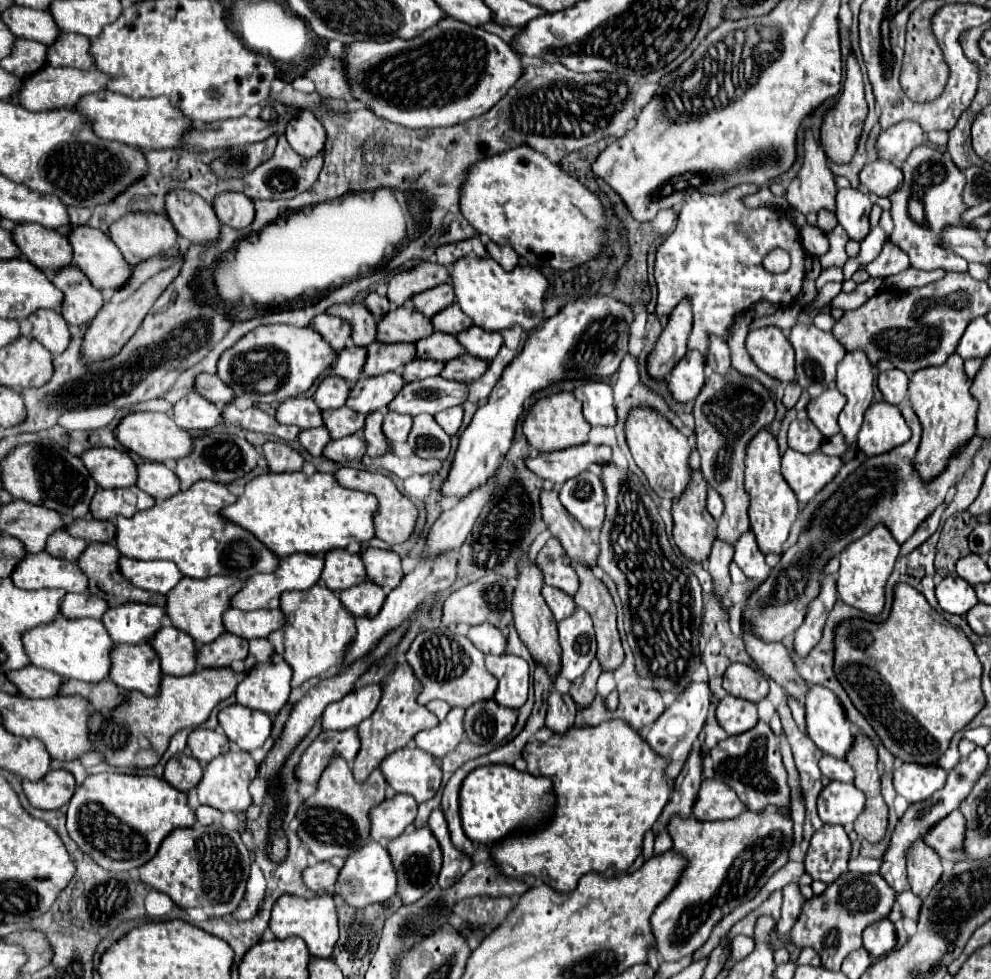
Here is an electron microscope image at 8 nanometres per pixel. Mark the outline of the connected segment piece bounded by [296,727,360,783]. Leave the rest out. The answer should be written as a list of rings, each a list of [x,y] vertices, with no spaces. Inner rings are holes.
[[[356,727],[348,731],[322,731],[306,749],[296,769],[300,783],[316,783],[334,757],[342,757],[352,763],[358,749],[360,739]]]

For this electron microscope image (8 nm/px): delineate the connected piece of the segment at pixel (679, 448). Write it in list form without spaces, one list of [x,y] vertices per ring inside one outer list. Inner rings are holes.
[[[638,407],[630,413],[626,421],[626,441],[630,447],[630,453],[636,461],[636,465],[642,469],[646,475],[652,491],[666,501],[676,501],[684,489],[690,483],[692,475],[692,465],[690,465],[690,455],[692,447],[688,443],[688,437],[684,437],[676,427],[668,423],[660,413],[648,409],[648,407]]]

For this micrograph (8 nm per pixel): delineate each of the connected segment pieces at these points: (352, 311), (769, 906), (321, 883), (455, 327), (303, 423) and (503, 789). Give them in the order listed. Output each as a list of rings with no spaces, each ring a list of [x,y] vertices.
[[[350,303],[350,305],[332,305],[328,313],[342,317],[350,321],[352,325],[352,341],[360,347],[368,347],[376,343],[376,317],[368,313],[368,309],[360,303]]]
[[[774,891],[770,897],[768,897],[768,901],[764,901],[758,909],[754,910],[751,913],[754,913],[756,917],[760,917],[760,915],[770,915],[770,917],[780,917],[780,905],[782,905],[782,891]]]
[[[316,863],[314,867],[308,867],[304,871],[304,883],[312,889],[312,891],[320,891],[326,889],[330,891],[336,883],[340,869],[334,867],[332,863]]]
[[[452,303],[450,307],[446,307],[442,313],[436,313],[432,317],[432,325],[436,331],[444,331],[450,335],[458,335],[462,331],[466,331],[468,327],[472,327],[472,319],[468,319],[458,303]]]
[[[294,397],[288,399],[280,405],[276,419],[282,425],[296,425],[300,429],[312,429],[312,427],[322,427],[322,409],[316,407],[314,399],[310,397]]]
[[[484,765],[474,769],[462,783],[460,815],[464,833],[470,841],[496,845],[510,835],[530,833],[552,819],[554,793],[546,777],[534,777],[528,771],[518,771],[512,765]]]

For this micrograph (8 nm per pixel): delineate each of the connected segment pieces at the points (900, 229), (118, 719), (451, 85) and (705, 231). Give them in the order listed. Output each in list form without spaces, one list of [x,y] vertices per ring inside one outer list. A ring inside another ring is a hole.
[[[928,145],[916,147],[908,161],[902,167],[904,171],[904,183],[890,195],[892,201],[892,219],[894,219],[894,231],[890,235],[890,243],[894,243],[898,249],[902,249],[910,257],[910,267],[922,269],[922,271],[934,271],[944,269],[964,273],[968,271],[968,263],[952,253],[952,249],[944,247],[942,243],[942,231],[948,225],[964,227],[962,213],[968,209],[962,201],[962,191],[966,185],[966,177],[956,165],[952,163],[950,155],[932,149]],[[914,205],[922,205],[922,215],[912,215]]]
[[[230,667],[222,669],[200,669],[200,673],[174,677],[164,675],[162,677],[162,691],[158,697],[146,697],[140,691],[128,693],[128,701],[108,713],[94,713],[90,717],[90,733],[92,743],[96,751],[102,751],[106,755],[106,761],[114,767],[154,767],[164,751],[168,749],[168,743],[172,735],[186,727],[200,727],[214,707],[228,699],[238,683],[246,677],[246,673],[236,673]]]
[[[444,17],[438,25],[426,29],[414,39],[392,39],[384,43],[356,41],[346,45],[344,61],[352,97],[362,101],[378,117],[410,129],[452,127],[474,119],[484,111],[490,111],[524,73],[520,55],[514,53],[512,45],[482,27],[472,27],[452,17]]]
[[[738,185],[738,189],[730,189],[724,195],[694,195],[690,197],[678,217],[676,229],[666,237],[666,241],[658,247],[656,251],[656,285],[658,285],[658,303],[656,303],[656,315],[670,317],[674,307],[682,301],[688,299],[692,305],[692,317],[694,317],[694,327],[688,337],[688,349],[690,351],[700,351],[704,357],[708,355],[708,337],[716,335],[724,341],[728,341],[730,329],[734,325],[734,317],[746,309],[750,309],[758,301],[768,301],[768,303],[784,303],[784,307],[790,307],[800,291],[802,291],[802,281],[804,281],[804,249],[800,243],[800,235],[796,227],[788,221],[784,211],[770,209],[770,207],[758,207],[758,209],[748,209],[742,199],[746,195],[756,193],[756,185]],[[738,229],[748,231],[740,233]],[[772,249],[784,249],[790,253],[792,265],[786,273],[768,273],[762,267],[762,259],[772,251]]]

